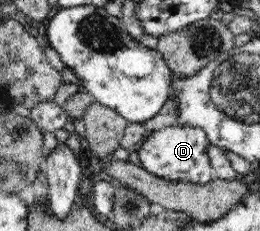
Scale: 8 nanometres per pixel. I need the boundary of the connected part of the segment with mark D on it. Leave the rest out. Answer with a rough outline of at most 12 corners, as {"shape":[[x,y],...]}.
{"shape":[[177,123],[151,131],[141,168],[174,183],[216,178],[203,129]]}

